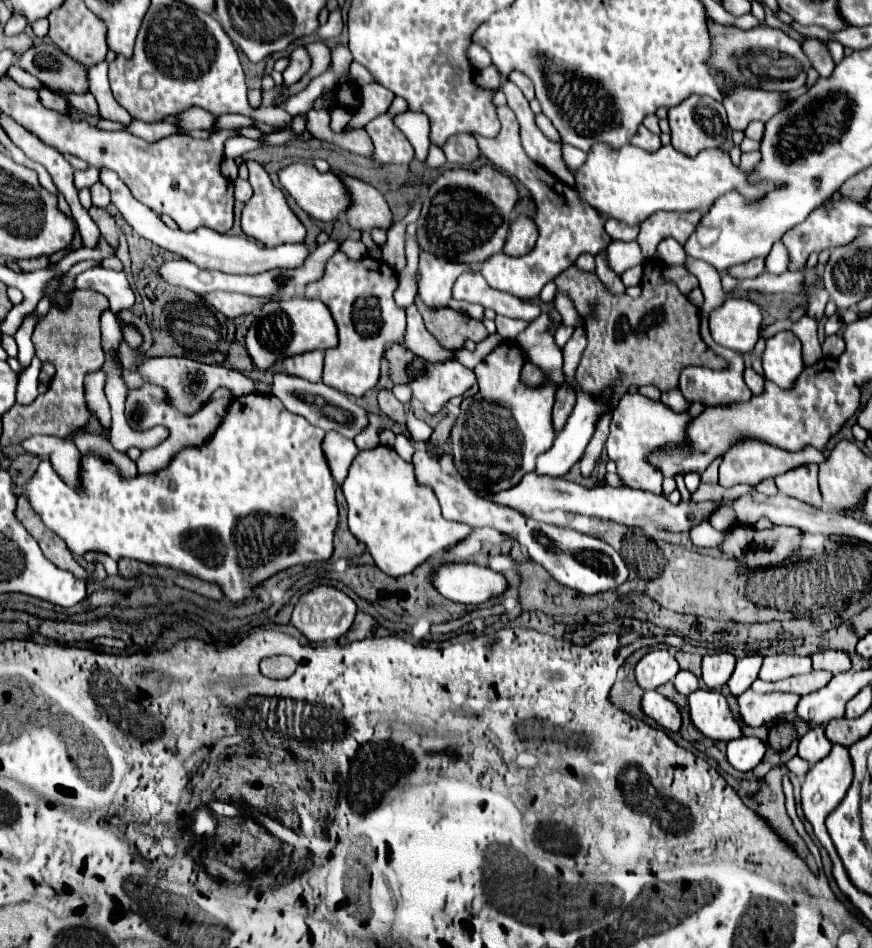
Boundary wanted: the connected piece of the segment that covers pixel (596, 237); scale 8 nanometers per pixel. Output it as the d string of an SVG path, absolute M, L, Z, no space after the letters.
M499 106L497 112L499 112L499 120L501 120L499 136L495 136L495 138L475 136L475 138L479 142L483 156L489 160L489 164L493 168L517 178L531 192L533 202L535 202L533 222L539 228L539 238L537 238L535 248L521 258L511 258L505 254L491 256L487 262L481 264L481 274L491 284L491 288L509 292L521 300L533 300L533 298L539 298L539 294L547 282L555 280L581 254L597 256L599 252L603 252L609 244L609 236L603 228L603 222L601 224L597 222L595 208L587 208L587 204L579 204L579 200L575 200L573 188L555 180L555 176L551 176L549 172L543 172L543 168L539 168L539 164L529 160L529 156L523 152L523 146L519 142L519 124L517 124L511 108Z

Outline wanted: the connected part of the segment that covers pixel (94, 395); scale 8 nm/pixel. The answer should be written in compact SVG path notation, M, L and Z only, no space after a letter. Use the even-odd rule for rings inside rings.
M105 370L89 372L85 376L87 410L91 412L91 416L95 416L99 420L101 428L107 432L111 428L111 412L109 412L109 402L105 398L105 382L107 382Z

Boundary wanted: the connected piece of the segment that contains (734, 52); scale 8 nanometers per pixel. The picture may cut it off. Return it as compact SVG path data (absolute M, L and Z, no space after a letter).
M707 18L711 50L707 66L715 78L717 88L727 94L733 88L757 88L767 92L789 92L805 86L805 74L811 68L807 56L799 48L799 42L787 36L783 30L757 26L751 30L739 30L733 26L717 26Z

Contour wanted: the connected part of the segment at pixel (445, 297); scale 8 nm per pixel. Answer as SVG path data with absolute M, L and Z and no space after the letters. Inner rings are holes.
M423 252L419 258L419 270L421 270L419 294L423 302L431 308L441 308L441 306L447 306L451 298L451 288L457 276L463 274L465 270L473 270L473 266L451 264L435 256L427 256Z

